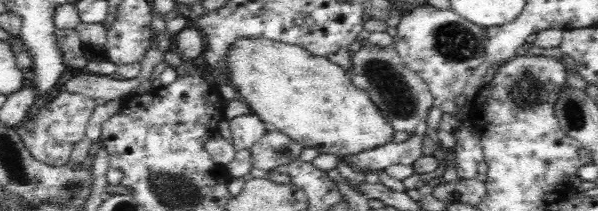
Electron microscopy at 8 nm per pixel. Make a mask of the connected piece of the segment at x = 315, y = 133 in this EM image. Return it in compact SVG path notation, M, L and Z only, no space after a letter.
M241 38L230 47L229 54L226 55L226 58L228 59L230 68L229 84L234 87L238 93L239 99L249 105L248 107L252 112L265 123L267 131L280 130L284 135L291 137L295 142L301 143L301 146L307 145L307 148L317 149L319 154L333 154L339 158L343 158L347 155L357 155L363 153L362 151L375 150L377 147L387 145L387 141L393 141L391 137L393 137L394 128L391 127L391 123L387 120L387 117L379 112L377 106L373 104L371 95L355 87L348 73L339 64L333 63L326 57L313 55L302 47L285 42L267 41L267 38Z

